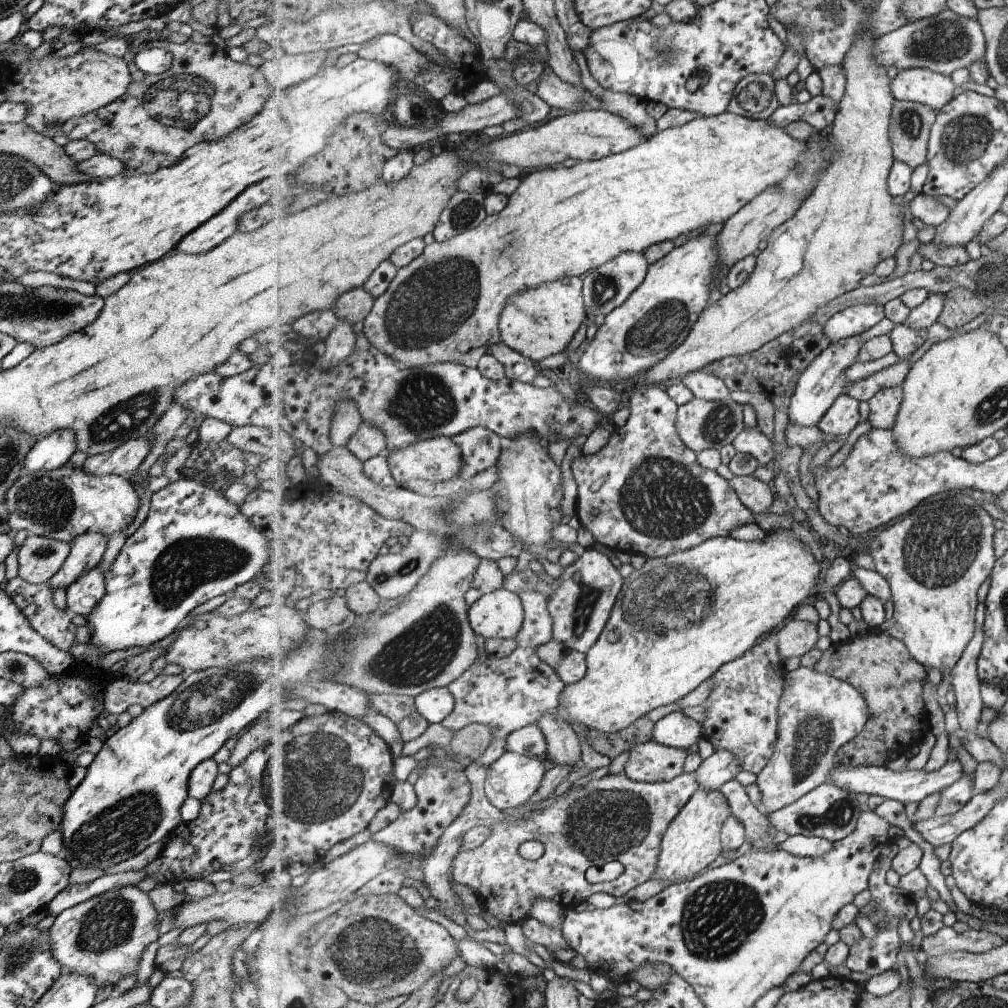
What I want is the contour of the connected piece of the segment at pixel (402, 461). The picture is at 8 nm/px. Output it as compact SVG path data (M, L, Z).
M431 438L417 442L413 446L395 450L387 457L389 468L396 484L402 484L412 479L422 479L429 482L445 482L459 478L459 471L463 466L463 450L455 443L453 438Z

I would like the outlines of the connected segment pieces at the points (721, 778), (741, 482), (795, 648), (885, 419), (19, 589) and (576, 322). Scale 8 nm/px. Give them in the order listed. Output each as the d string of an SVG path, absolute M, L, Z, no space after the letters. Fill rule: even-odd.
M729 750L716 751L696 771L699 790L722 790L722 787L741 772L739 758Z
M734 476L731 480L733 490L740 500L754 514L767 512L775 500L775 490L771 483L765 484L750 476Z
M788 620L778 631L780 656L783 660L802 657L815 648L819 630L815 622Z
M903 386L881 390L868 401L870 406L869 424L872 428L889 430L893 429L897 421L897 414L903 404Z
M15 577L5 582L2 587L4 594L13 602L13 606L23 614L23 618L27 620L34 632L37 632L43 640L47 640L49 644L53 644L61 652L67 652L71 655L70 648L77 644L77 638L75 638L77 627L71 624L66 612L53 606L51 588L47 582L29 584L23 582L21 578Z
M566 277L531 288L511 298L501 314L502 342L509 348L531 358L536 364L565 352L579 331L579 326L589 319L584 302L584 277Z

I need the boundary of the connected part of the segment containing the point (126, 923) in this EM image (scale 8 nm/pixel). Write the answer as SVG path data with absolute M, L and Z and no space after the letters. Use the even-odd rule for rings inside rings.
M137 886L113 888L59 912L48 930L49 948L47 950L53 956L53 960L59 964L61 972L65 974L71 974L71 972L87 974L91 976L96 987L105 986L107 982L112 986L119 982L127 984L128 982L121 978L134 974L143 949L159 938L156 916L157 912L149 902L148 894L141 892Z

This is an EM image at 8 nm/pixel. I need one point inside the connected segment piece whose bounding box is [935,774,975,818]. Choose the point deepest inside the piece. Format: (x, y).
(952, 800)

